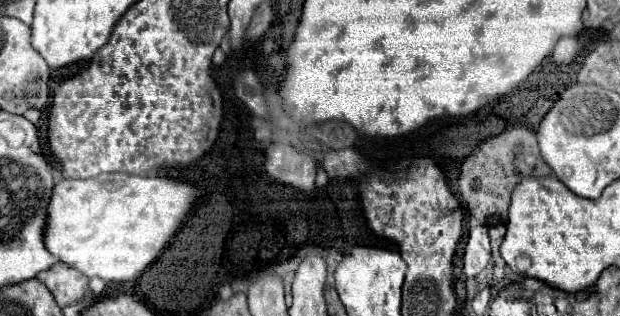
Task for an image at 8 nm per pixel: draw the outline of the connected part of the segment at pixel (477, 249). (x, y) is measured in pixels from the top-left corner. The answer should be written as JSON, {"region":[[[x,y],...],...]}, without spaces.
{"region":[[[479,225],[473,227],[467,239],[465,247],[465,257],[463,257],[463,271],[467,277],[479,275],[487,263],[491,261],[491,239],[489,239],[489,227]]]}

